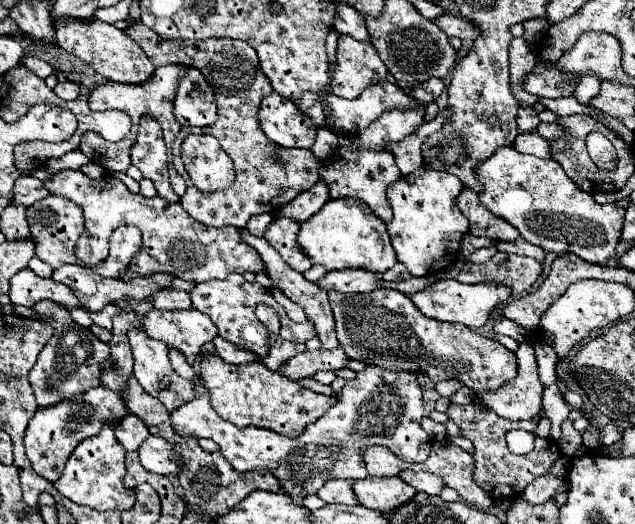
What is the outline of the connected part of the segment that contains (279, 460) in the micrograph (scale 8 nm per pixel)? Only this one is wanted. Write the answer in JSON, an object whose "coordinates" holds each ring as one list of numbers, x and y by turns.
{"coordinates":[[170,347,170,363,174,371,192,383,194,399,170,413,172,429,180,437,212,439,220,445,222,455,230,465,244,473,258,467,270,469,282,485,282,491,288,493,296,503,302,503,304,495,316,493,330,479,364,479,366,467,362,463,362,449,368,445,386,445,402,461,422,463,430,455,430,435,422,429,420,421,424,415,422,387,418,383,418,371,390,371,376,365,366,365,356,379,348,381,338,395,338,401,298,439,278,435,260,427,236,427,222,417,210,405,210,391,206,389,200,375,194,371,194,365,186,357]]}

